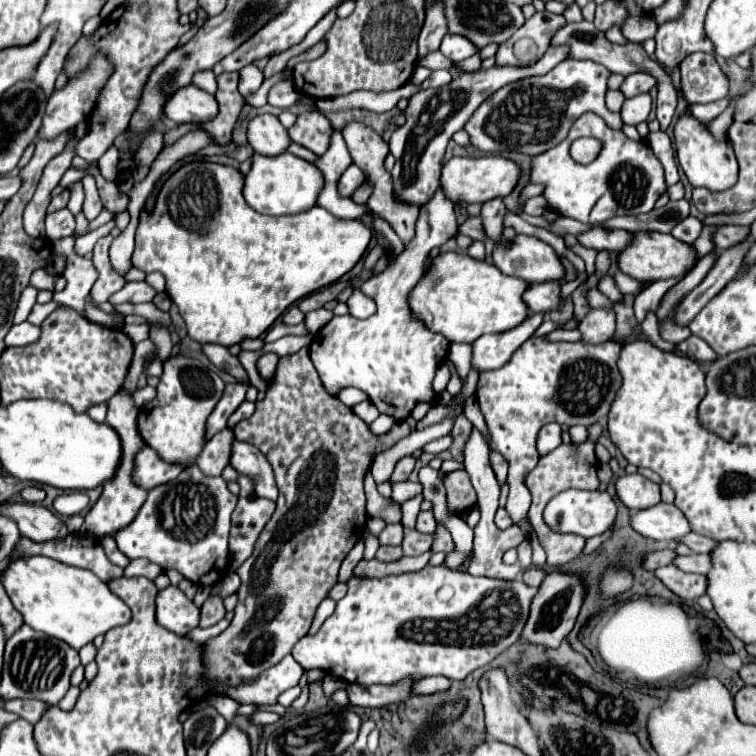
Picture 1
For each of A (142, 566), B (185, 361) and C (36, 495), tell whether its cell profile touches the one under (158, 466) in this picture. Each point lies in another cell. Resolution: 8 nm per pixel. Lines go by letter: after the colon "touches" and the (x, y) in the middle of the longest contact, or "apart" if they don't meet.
A: apart
B: touches (161, 457)
C: apart

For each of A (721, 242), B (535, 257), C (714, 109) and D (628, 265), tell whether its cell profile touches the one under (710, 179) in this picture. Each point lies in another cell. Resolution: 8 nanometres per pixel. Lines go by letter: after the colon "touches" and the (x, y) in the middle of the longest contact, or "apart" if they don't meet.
A: apart
B: apart
C: touches (695, 116)
D: apart

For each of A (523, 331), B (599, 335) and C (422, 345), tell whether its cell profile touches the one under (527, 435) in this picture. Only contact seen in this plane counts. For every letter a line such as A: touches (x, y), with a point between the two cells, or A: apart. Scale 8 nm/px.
A: touches (508, 358)
B: touches (593, 343)
C: apart

